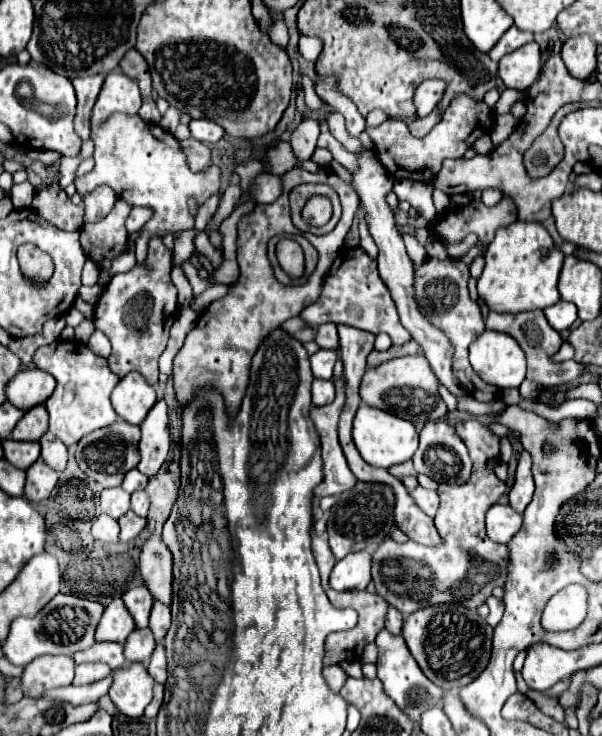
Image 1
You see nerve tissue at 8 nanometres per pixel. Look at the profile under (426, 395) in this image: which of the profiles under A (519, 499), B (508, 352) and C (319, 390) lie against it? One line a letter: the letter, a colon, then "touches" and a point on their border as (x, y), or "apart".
A: apart
B: apart
C: apart

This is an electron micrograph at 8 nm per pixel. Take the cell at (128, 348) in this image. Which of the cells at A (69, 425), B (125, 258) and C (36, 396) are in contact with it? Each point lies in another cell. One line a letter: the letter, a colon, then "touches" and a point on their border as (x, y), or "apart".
A: touches (111, 369)
B: touches (124, 271)
C: apart

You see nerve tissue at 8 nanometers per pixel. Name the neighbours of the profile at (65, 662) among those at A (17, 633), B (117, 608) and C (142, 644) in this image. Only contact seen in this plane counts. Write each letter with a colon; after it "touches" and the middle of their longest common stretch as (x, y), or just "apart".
A: touches (47, 654)
B: apart
C: apart

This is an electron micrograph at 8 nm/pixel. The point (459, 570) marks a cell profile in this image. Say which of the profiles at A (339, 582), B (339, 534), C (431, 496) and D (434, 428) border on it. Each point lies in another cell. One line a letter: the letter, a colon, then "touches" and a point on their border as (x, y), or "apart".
A: touches (371, 566)
B: touches (381, 541)
C: touches (439, 502)
D: touches (462, 441)

